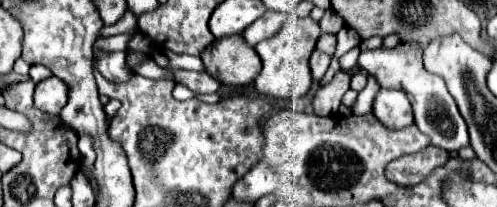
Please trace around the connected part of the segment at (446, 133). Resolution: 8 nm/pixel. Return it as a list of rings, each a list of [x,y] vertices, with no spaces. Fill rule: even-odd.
[[[398,44],[392,50],[386,50],[386,48],[366,50],[358,58],[358,66],[366,70],[370,76],[374,76],[382,88],[396,88],[408,94],[412,110],[414,110],[414,122],[420,128],[420,132],[432,138],[434,146],[440,146],[450,152],[460,152],[462,148],[470,146],[468,128],[466,128],[464,118],[458,112],[454,98],[446,90],[446,84],[444,80],[440,80],[440,76],[434,76],[424,70],[420,50],[408,44]]]

